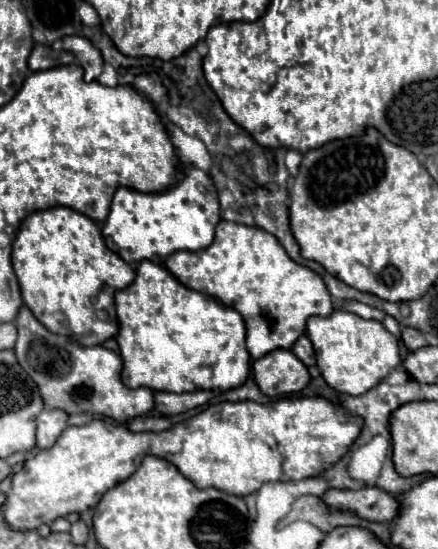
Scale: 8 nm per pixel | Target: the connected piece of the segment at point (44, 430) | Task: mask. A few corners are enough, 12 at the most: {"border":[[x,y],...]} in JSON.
{"border":[[67,412],[37,416],[37,448],[51,448],[67,428]]}

